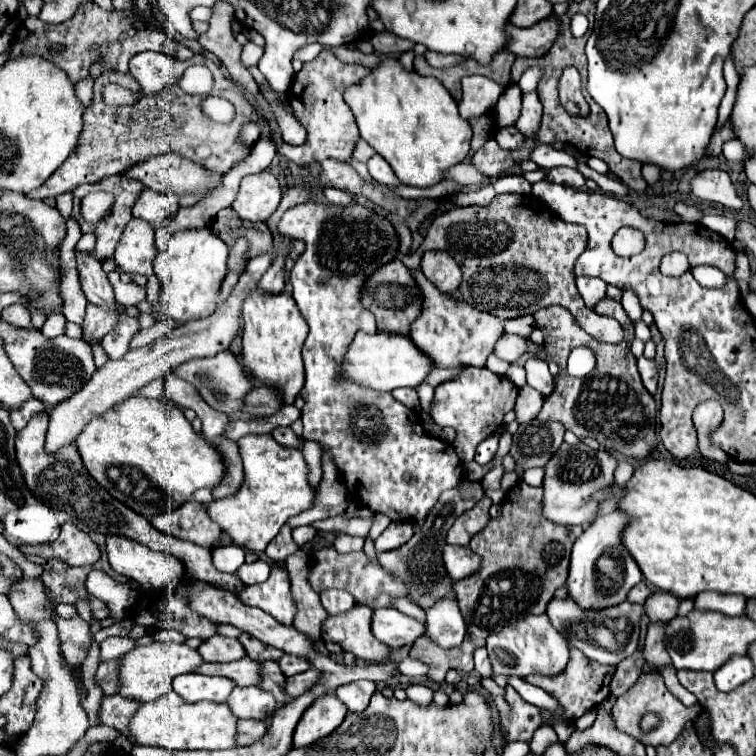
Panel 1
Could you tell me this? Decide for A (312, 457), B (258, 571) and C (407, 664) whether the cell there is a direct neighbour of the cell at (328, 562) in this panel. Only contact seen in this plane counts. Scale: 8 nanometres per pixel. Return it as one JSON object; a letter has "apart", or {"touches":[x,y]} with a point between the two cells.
{"A":"apart","B":"apart","C":"apart"}

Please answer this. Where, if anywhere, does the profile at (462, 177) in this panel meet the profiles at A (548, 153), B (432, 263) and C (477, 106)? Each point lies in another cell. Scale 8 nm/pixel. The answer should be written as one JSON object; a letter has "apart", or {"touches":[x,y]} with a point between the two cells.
{"A":"apart","B":"apart","C":"apart"}

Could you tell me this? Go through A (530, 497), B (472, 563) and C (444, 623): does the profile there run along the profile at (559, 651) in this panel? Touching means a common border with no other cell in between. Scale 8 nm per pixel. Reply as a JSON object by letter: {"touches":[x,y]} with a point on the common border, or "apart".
{"A":{"touches":[510,623]},"B":"apart","C":"apart"}

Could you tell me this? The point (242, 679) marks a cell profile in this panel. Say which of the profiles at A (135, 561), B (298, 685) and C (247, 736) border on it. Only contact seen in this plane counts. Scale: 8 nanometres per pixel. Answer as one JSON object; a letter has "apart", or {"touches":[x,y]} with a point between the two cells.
{"A":"apart","B":"apart","C":"apart"}

